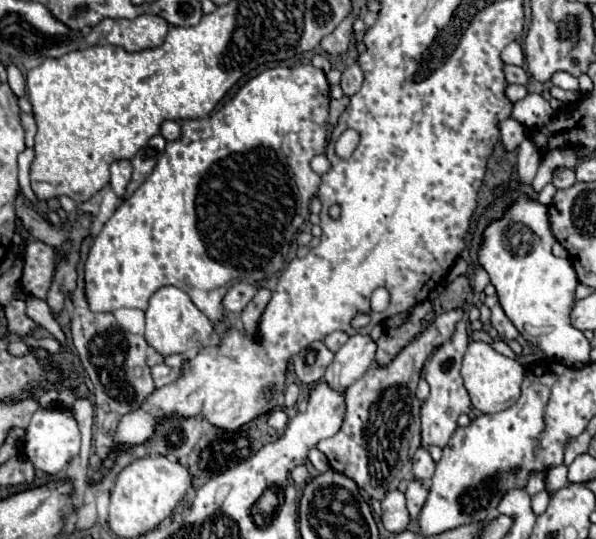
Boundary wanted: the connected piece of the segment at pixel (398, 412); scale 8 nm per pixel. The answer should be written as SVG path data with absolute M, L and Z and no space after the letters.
M461 309L439 315L419 337L405 345L389 365L369 367L367 373L345 391L347 413L341 431L317 443L317 449L329 459L329 465L353 479L359 489L367 491L373 499L381 501L385 493L397 489L401 479L411 479L413 453L421 445L421 401L415 397L421 367L437 345L451 339L461 315Z

